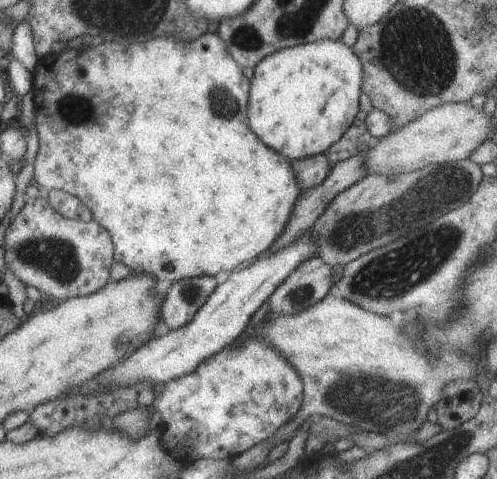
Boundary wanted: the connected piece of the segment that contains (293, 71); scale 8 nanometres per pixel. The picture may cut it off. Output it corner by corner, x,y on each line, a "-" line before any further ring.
321,39
275,51
263,57
253,70
248,125
260,143
290,161
324,155
359,111
362,64
340,40

